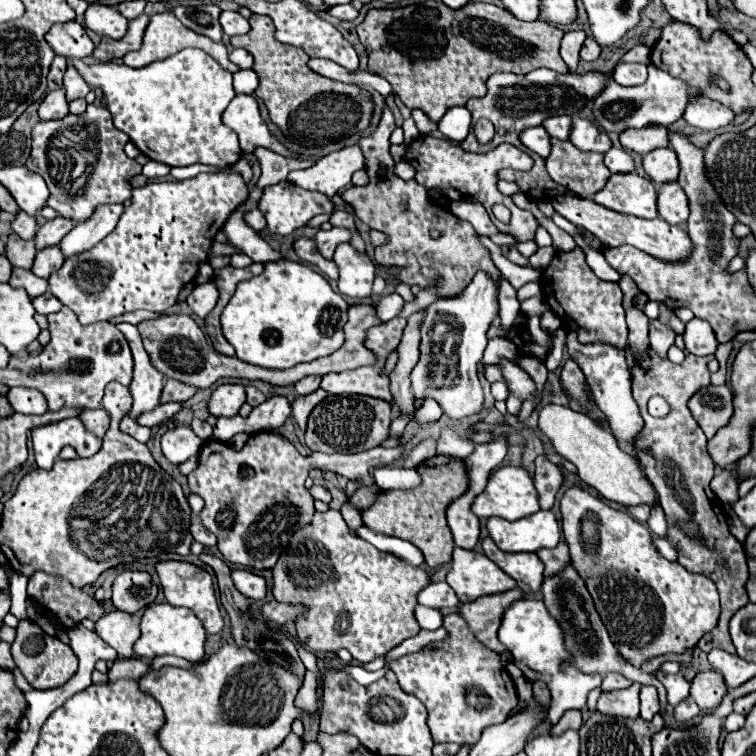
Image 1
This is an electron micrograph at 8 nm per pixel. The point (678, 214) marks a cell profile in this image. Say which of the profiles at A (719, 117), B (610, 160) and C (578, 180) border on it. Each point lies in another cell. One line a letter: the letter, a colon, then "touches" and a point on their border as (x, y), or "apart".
A: apart
B: apart
C: apart

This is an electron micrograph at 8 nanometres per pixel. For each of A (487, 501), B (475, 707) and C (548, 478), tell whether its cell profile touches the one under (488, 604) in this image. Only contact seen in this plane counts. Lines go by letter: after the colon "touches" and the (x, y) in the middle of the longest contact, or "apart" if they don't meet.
A: apart
B: touches (475, 634)
C: apart

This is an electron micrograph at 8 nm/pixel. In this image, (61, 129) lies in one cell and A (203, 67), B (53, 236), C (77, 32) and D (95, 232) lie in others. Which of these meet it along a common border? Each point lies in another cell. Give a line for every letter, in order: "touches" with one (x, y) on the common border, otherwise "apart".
A: touches (113, 122)
B: touches (67, 218)
C: apart
D: touches (96, 210)

